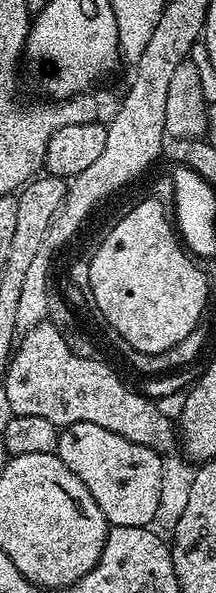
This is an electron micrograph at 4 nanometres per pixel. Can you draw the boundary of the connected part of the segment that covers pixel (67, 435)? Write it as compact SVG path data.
M75 423L63 428L58 437L56 454L86 485L90 497L98 501L98 509L108 518L109 524L114 527L147 527L152 518L160 511L160 498L164 495L164 463L161 452L152 451L146 445L138 445L134 441L126 441L118 433L110 433L110 429L102 429L102 425L93 423Z

